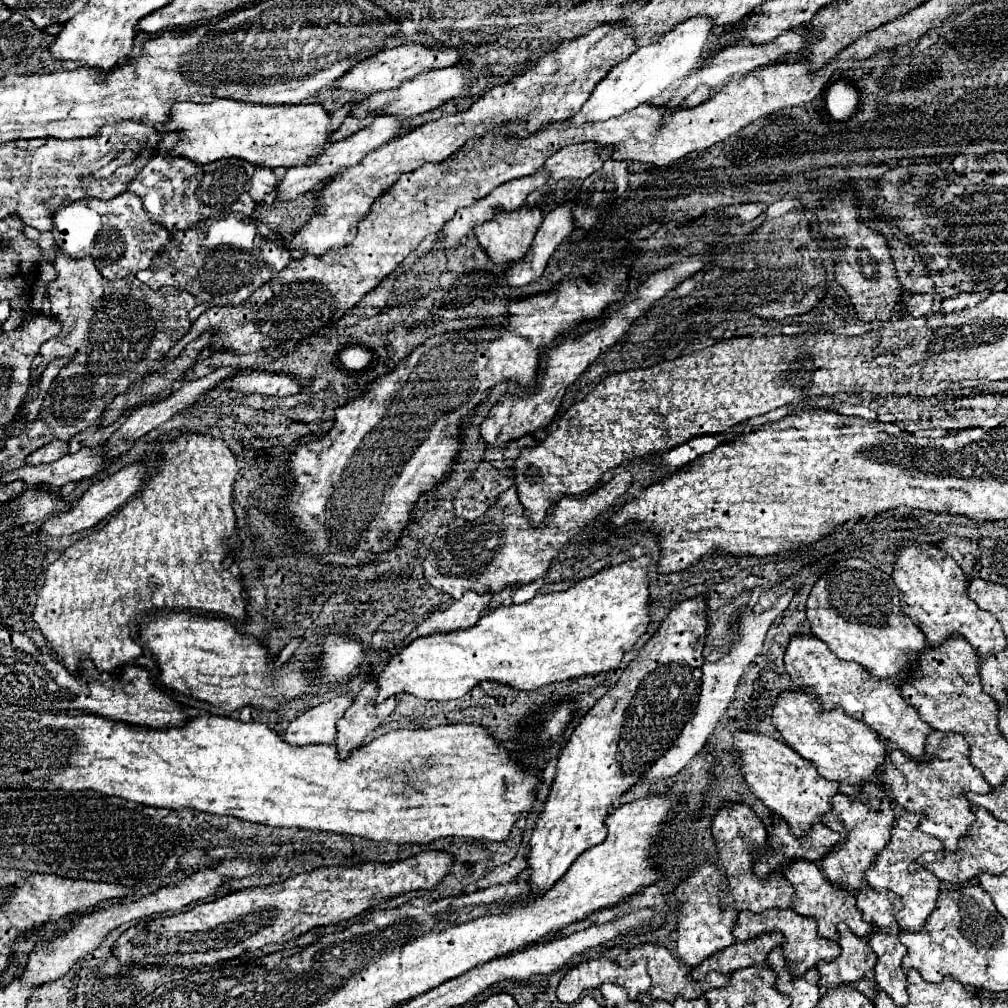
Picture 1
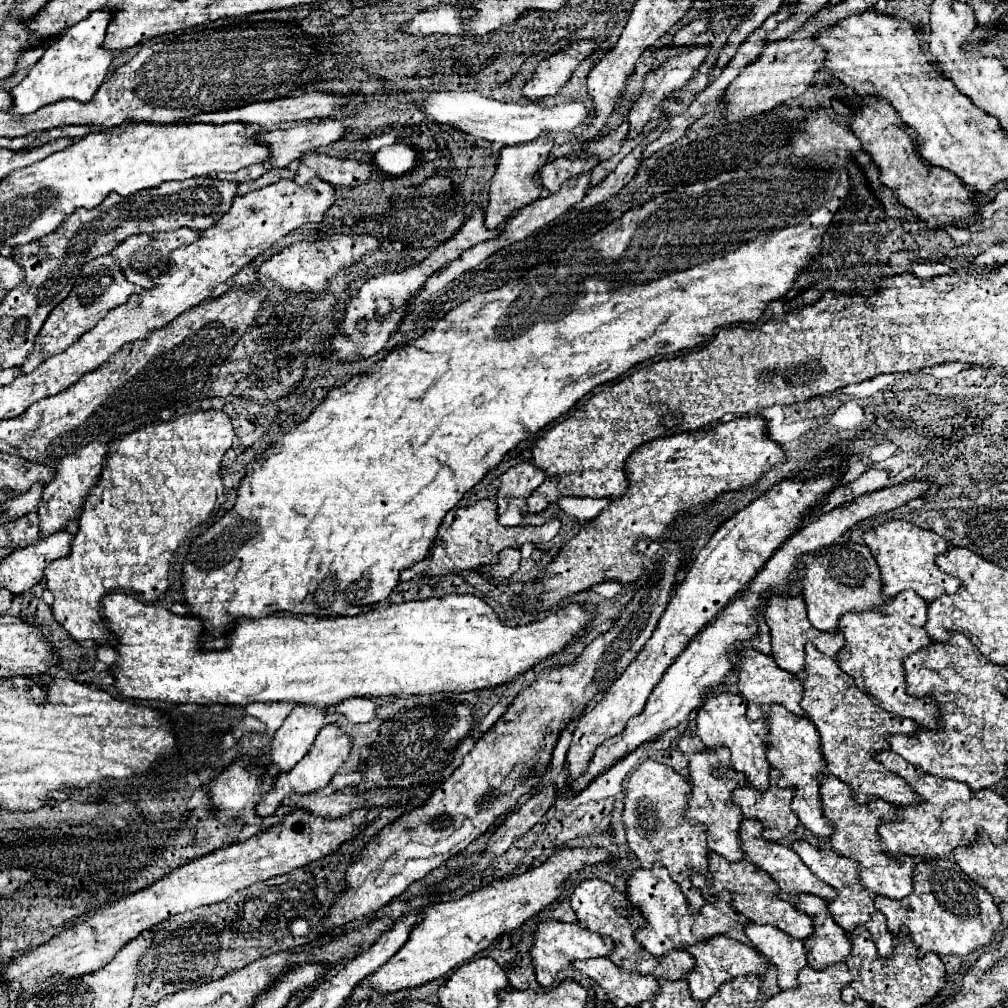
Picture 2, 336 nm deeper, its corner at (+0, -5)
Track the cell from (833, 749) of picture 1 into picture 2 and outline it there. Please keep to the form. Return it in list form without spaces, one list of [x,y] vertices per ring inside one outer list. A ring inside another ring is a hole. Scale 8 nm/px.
[[[744,650],[740,672],[738,672],[738,688],[742,698],[748,702],[748,720],[768,720],[768,712],[772,710],[774,704],[784,706],[796,716],[806,716],[804,710],[800,708],[800,700],[804,692],[802,680],[786,670],[780,670],[772,656],[766,656],[756,650]]]

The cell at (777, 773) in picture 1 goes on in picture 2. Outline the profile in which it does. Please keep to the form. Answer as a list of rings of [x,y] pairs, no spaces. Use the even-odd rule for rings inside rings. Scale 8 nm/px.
[[[728,692],[708,694],[704,704],[698,710],[696,724],[698,724],[698,734],[708,750],[718,750],[720,746],[728,748],[732,752],[734,770],[740,774],[746,774],[746,780],[754,788],[760,788],[760,792],[764,792],[768,788],[768,778],[770,778],[770,764],[766,758],[768,726],[764,720],[760,720],[760,722],[748,720],[746,702],[742,696],[734,696]]]

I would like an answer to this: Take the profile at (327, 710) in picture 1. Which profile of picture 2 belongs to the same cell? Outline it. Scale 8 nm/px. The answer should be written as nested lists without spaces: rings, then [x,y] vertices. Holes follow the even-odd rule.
[[[296,706],[282,722],[272,740],[272,762],[282,772],[288,772],[306,756],[316,740],[316,734],[324,726],[324,718],[326,710],[322,708]]]

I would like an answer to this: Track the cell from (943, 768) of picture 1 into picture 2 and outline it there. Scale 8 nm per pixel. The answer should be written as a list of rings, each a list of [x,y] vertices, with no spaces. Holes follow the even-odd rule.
[[[812,644],[806,646],[804,698],[800,700],[800,706],[820,732],[822,754],[828,762],[828,772],[850,784],[858,800],[866,802],[868,798],[882,798],[898,806],[912,806],[920,802],[920,796],[914,794],[900,776],[888,772],[888,768],[884,768],[874,758],[876,754],[890,750],[888,736],[904,734],[908,738],[914,738],[920,726],[910,718],[896,716],[876,706],[870,696],[856,688],[854,678],[840,670],[836,660],[824,656]]]

